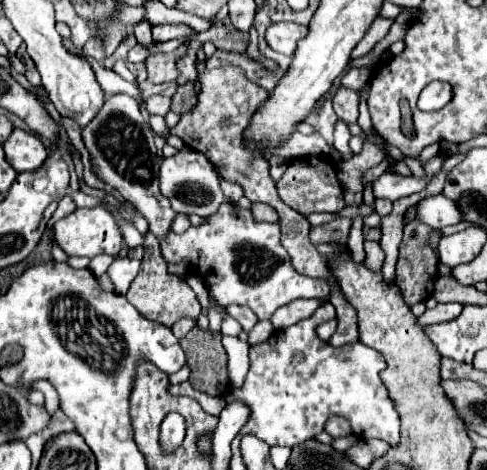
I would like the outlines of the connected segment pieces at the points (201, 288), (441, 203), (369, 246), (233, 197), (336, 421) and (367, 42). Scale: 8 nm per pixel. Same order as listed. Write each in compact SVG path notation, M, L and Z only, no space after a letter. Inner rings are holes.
M189 274L186 277L186 282L195 292L197 299L201 304L201 307L203 309L209 308L210 304L209 304L209 298L208 298L208 290L205 284L203 284L203 280L201 280L201 278L199 278L198 276L195 276L194 274Z
M437 194L437 196L427 196L417 204L417 216L421 222L425 222L431 228L445 228L459 224L463 220L461 208L455 204L455 200Z
M365 242L365 252L367 252L367 258L365 258L365 264L373 270L381 270L381 264L383 264L383 250L379 244L373 244L373 242Z
M221 180L221 186L223 186L223 192L225 192L225 198L227 198L229 202L233 202L233 204L243 196L243 192L239 190L239 186L233 186L233 184L227 182L227 180Z
M329 416L327 420L329 422L325 422L323 430L329 436L337 438L337 436L349 436L351 434L351 426L349 426L349 420L347 418L343 418L343 416Z
M377 18L373 24L371 24L371 28L369 28L369 32L365 34L365 40L361 40L361 44L357 44L355 46L355 50L353 50L353 58L361 58L361 56L365 56L385 34L387 34L387 30L389 30L389 26L393 24L393 20L385 20L385 18Z

